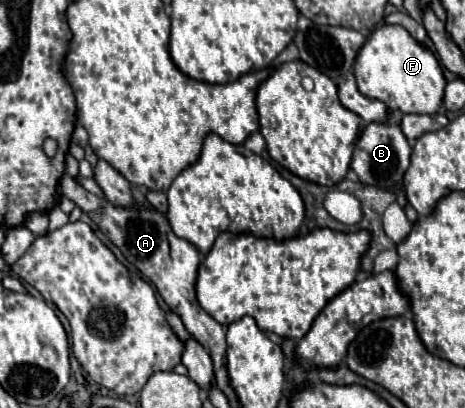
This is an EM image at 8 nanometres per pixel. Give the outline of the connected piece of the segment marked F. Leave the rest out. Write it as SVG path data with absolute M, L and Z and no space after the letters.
M379 27L359 49L353 65L357 87L365 97L383 101L389 109L401 113L427 113L435 115L443 103L445 75L431 49L417 43L403 27Z

